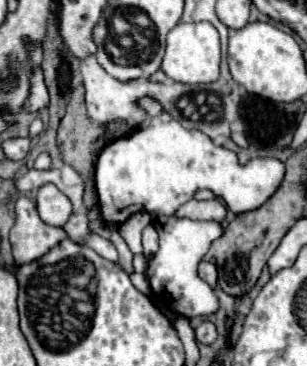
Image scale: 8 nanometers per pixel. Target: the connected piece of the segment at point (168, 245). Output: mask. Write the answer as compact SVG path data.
M156 216L152 226L160 234L160 248L150 258L146 276L150 280L150 288L154 296L166 304L172 312L186 316L186 318L200 318L210 316L218 310L218 298L214 290L198 276L198 264L208 252L210 244L222 236L222 226L218 222L200 222L190 218L176 218L176 216Z

